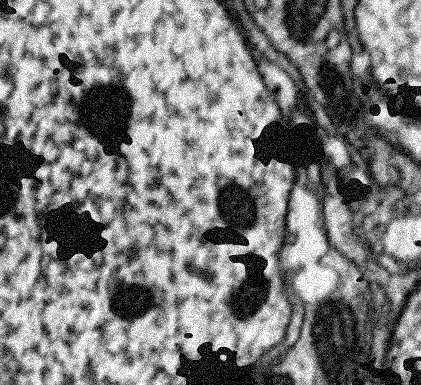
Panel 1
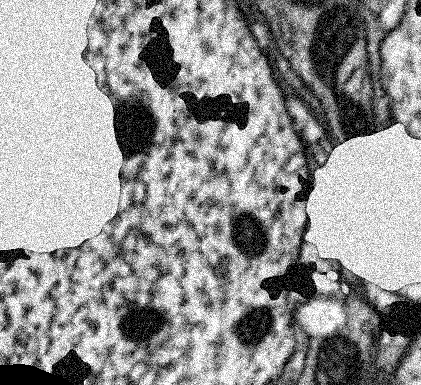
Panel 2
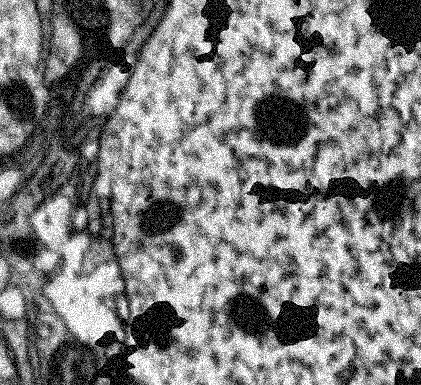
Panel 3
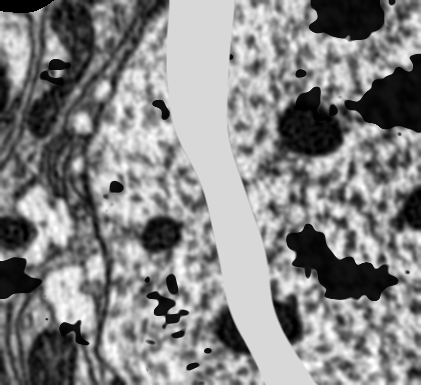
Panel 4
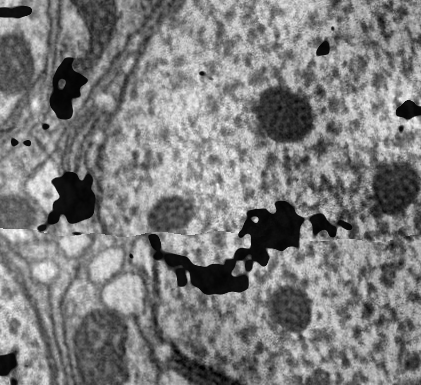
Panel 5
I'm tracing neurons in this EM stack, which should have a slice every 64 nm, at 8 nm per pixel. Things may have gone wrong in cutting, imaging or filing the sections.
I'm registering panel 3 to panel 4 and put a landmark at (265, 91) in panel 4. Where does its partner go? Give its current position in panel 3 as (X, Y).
(236, 80)

